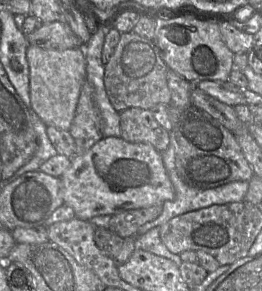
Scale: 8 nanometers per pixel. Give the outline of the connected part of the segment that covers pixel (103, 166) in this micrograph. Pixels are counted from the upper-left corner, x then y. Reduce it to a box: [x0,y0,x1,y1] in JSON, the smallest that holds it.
[60,137,175,220]

